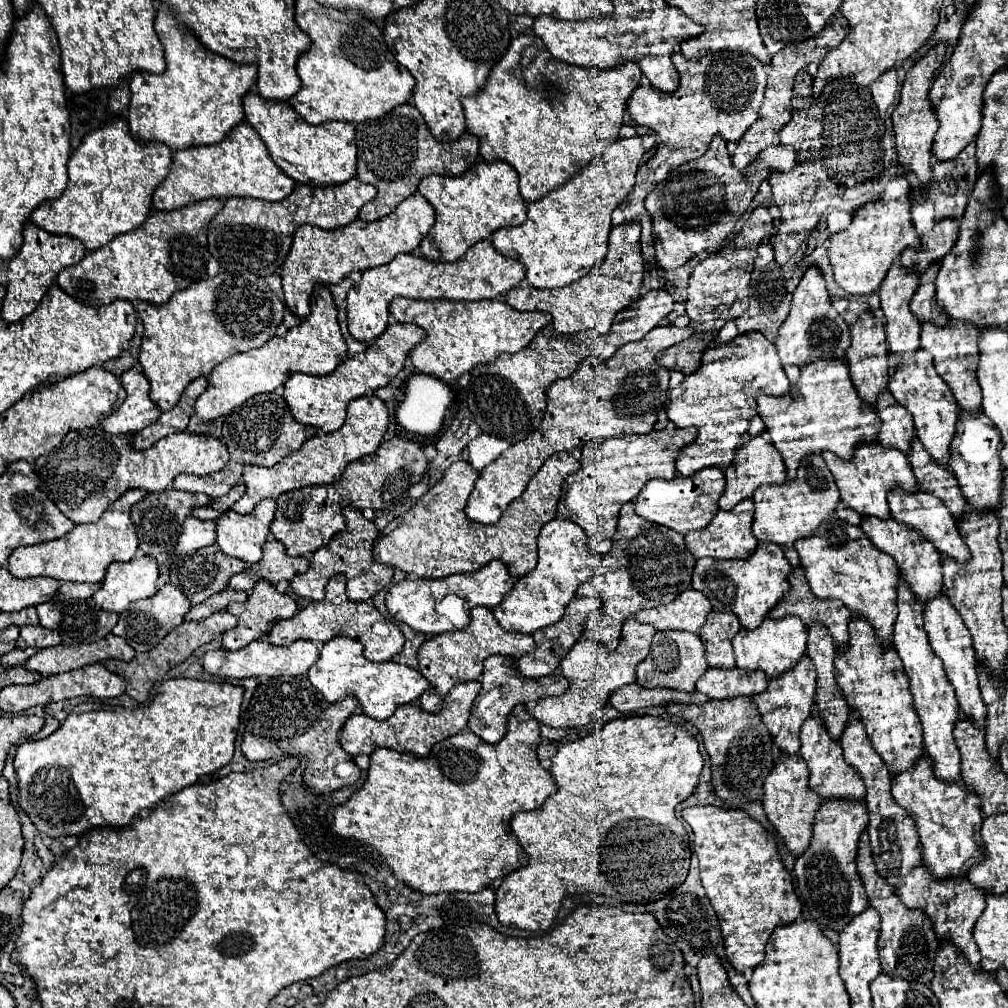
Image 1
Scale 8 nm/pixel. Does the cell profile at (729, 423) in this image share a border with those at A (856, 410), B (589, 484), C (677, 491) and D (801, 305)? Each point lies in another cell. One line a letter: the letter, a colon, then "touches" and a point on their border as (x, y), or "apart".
A: touches (756, 405)
B: touches (685, 444)
C: touches (699, 470)
D: touches (777, 351)

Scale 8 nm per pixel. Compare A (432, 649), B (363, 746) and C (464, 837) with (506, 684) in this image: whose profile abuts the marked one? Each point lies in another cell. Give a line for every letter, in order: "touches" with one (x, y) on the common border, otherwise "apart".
A: touches (491, 656)
B: touches (472, 702)
C: touches (504, 733)

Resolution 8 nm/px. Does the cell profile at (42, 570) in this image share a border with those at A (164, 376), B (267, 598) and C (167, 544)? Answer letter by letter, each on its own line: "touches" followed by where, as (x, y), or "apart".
A: apart
B: apart
C: touches (132, 521)

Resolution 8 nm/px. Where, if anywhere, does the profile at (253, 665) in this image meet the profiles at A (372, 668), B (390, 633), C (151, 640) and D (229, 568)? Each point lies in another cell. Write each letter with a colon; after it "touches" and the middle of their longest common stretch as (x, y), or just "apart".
A: touches (314, 663)
B: touches (290, 643)
C: apart
D: apart

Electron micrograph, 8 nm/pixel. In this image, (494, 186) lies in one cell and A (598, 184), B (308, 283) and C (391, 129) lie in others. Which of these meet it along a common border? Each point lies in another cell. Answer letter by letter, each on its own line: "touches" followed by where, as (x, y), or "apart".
A: touches (514, 225)
B: touches (434, 219)
C: touches (445, 175)

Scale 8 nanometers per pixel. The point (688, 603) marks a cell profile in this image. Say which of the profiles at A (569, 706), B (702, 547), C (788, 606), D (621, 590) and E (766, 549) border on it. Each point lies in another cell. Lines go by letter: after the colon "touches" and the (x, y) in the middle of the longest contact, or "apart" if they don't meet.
A: touches (645, 623)
B: apart
C: apart
D: touches (662, 604)
E: touches (704, 596)

